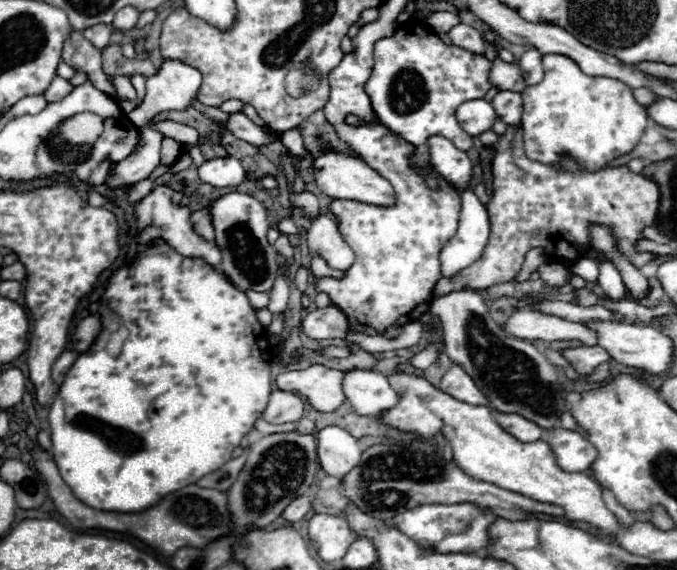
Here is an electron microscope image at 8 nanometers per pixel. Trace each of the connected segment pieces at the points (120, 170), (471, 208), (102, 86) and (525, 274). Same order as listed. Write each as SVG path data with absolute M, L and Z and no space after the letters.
M142 127L138 129L138 133L140 133L138 149L116 165L112 175L106 179L110 187L126 187L138 183L150 177L150 173L160 165L160 147L164 135L152 127Z
M466 189L462 193L460 225L456 235L444 245L440 253L442 275L452 277L466 265L472 265L486 247L490 237L490 221L486 207L478 201L474 191Z
M72 31L68 35L68 39L64 41L64 49L62 49L62 59L74 67L76 71L82 71L94 79L90 79L94 83L94 87L102 93L106 93L108 97L116 97L114 87L110 85L108 77L102 71L102 57L100 51L80 33L80 31Z
M542 247L530 249L530 251L526 253L526 259L524 259L522 271L518 273L518 277L516 277L516 279L526 281L526 279L530 277L530 273L532 273L532 271L536 271L536 269L538 269L538 267L540 267L544 261L546 261L546 255L544 255L544 249L542 249Z

